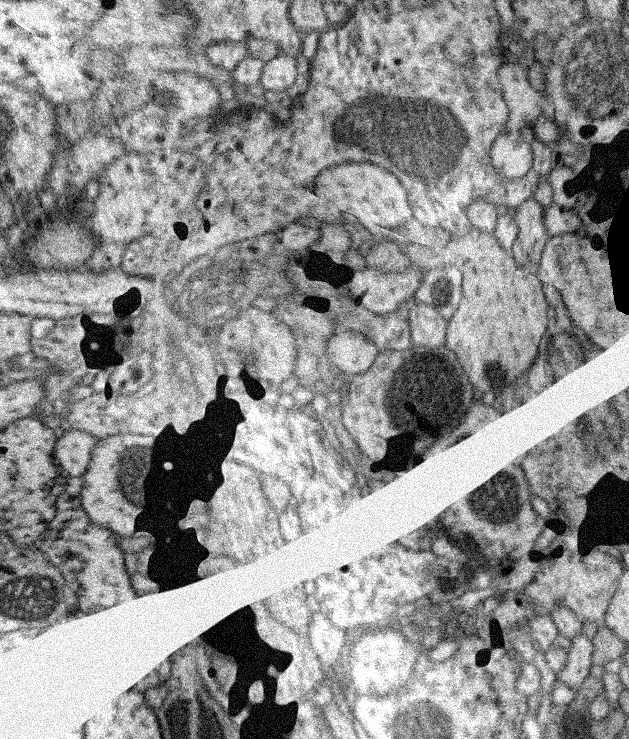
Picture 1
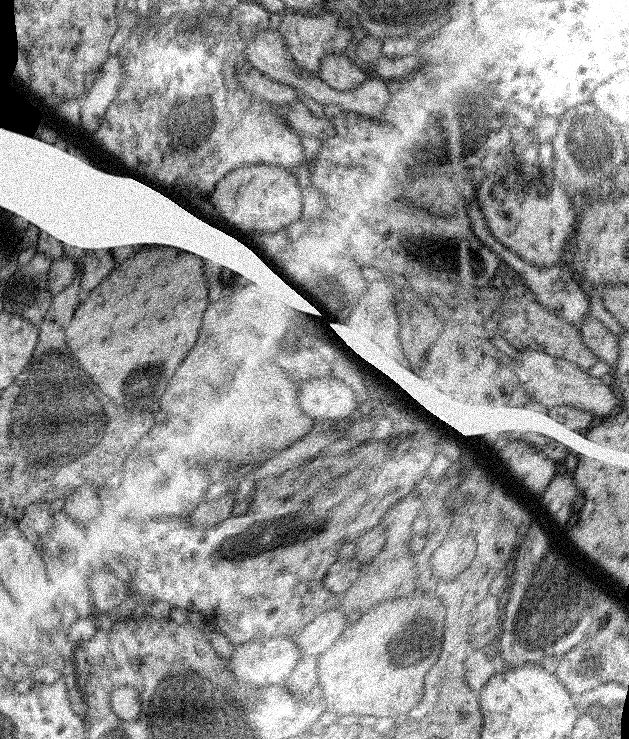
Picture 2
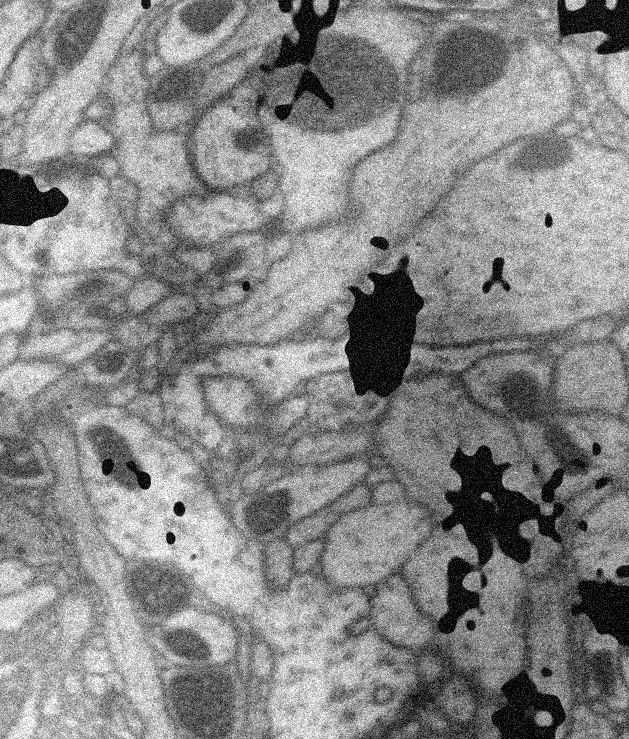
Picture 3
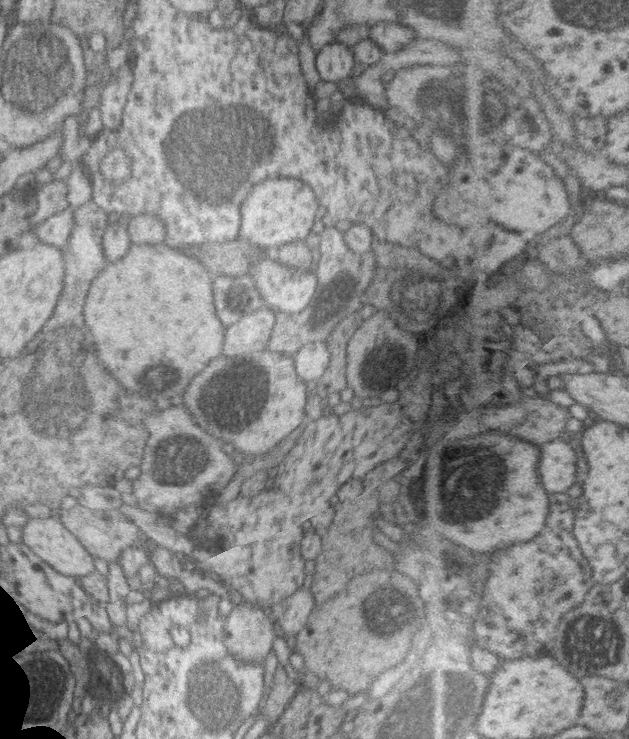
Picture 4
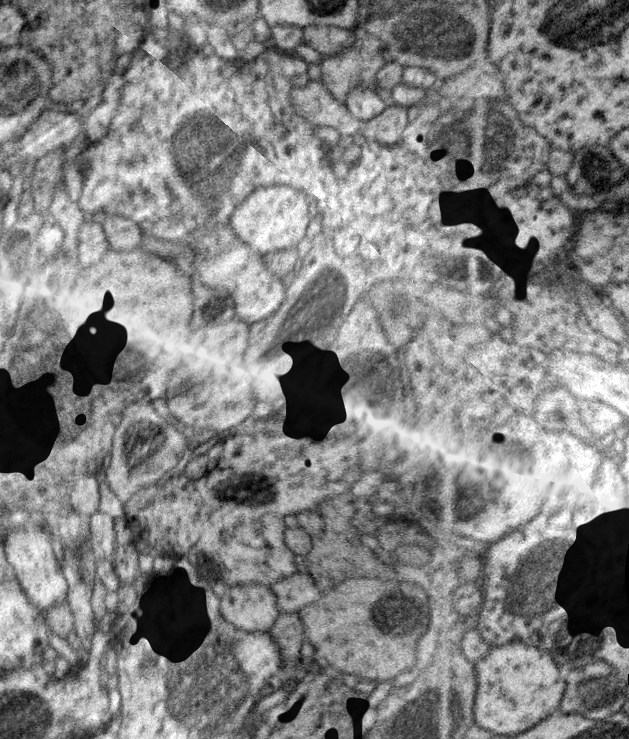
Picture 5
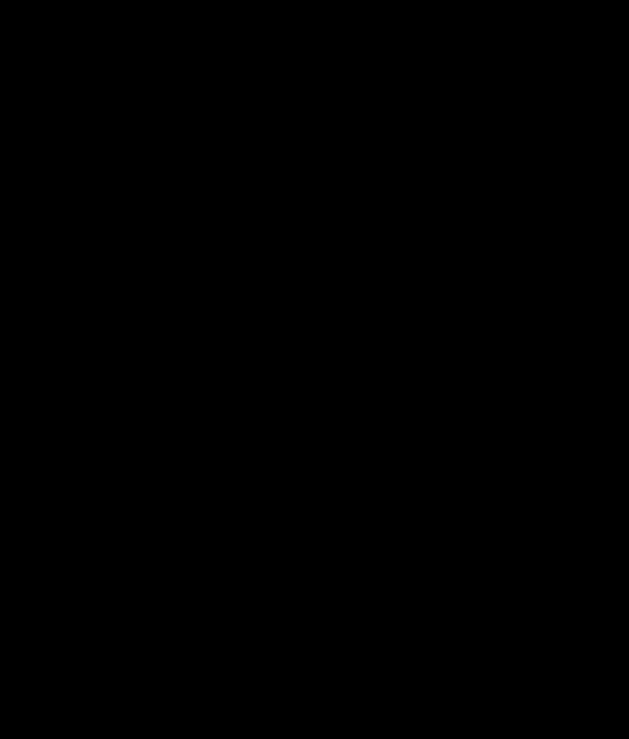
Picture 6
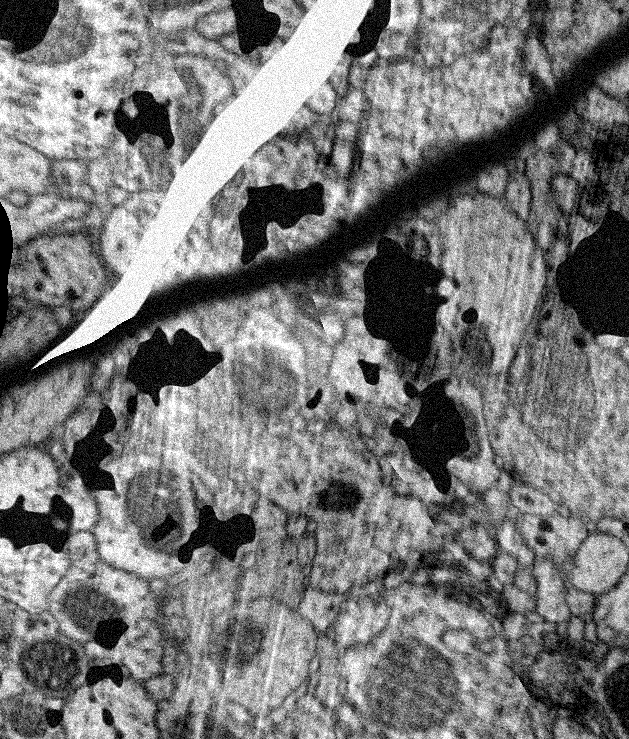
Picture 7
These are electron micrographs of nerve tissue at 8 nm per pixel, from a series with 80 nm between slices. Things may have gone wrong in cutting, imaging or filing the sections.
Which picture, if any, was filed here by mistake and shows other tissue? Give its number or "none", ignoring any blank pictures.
3

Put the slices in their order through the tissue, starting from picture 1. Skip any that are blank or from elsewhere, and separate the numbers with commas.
1, 4, 7, 5, 2

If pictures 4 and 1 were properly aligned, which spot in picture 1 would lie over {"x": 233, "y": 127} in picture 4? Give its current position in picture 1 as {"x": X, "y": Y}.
{"x": 385, "y": 114}

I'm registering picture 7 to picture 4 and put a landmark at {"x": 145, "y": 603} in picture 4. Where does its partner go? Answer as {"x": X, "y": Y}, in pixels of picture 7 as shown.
{"x": 476, "y": 576}

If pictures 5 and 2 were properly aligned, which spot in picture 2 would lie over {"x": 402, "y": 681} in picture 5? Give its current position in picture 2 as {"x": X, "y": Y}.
{"x": 409, "y": 720}

